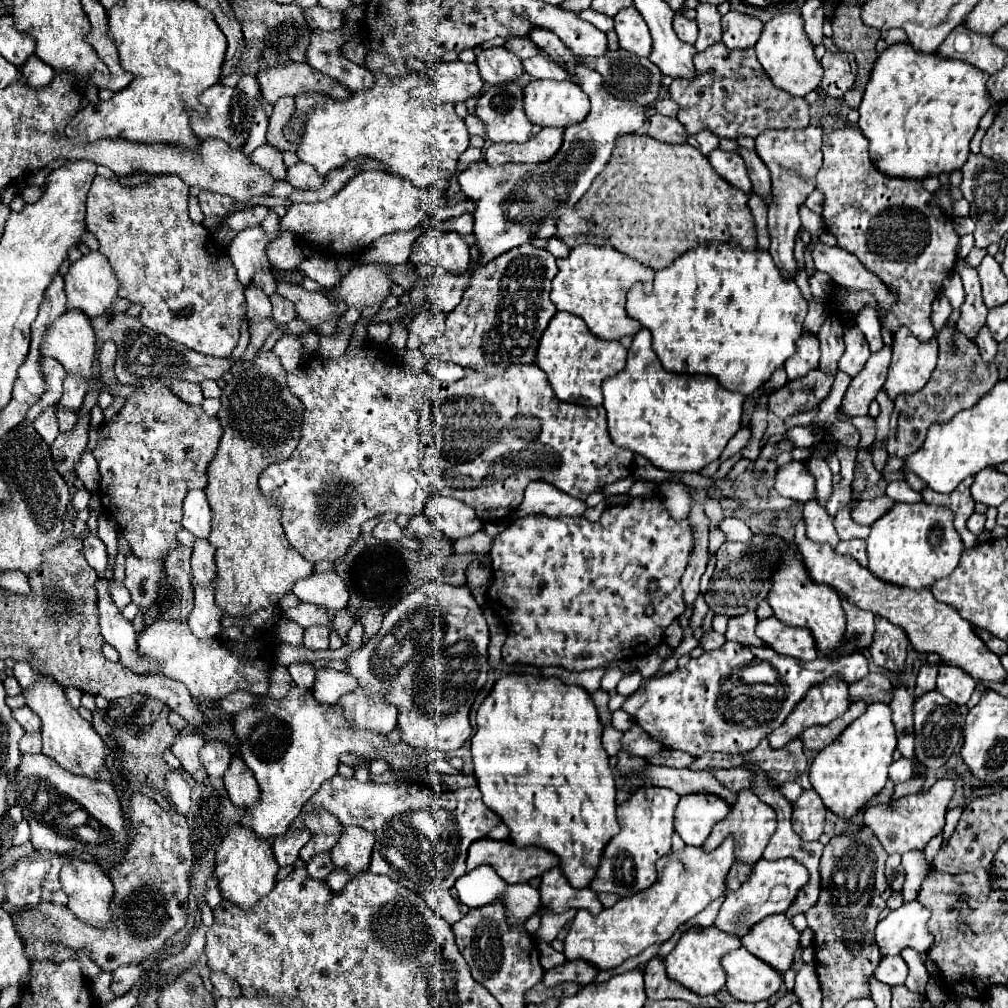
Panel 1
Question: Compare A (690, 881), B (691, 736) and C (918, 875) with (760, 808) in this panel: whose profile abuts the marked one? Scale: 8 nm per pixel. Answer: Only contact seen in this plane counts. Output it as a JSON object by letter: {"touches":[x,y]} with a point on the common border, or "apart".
{"A":{"touches":[721,843]},"B":"apart","C":"apart"}

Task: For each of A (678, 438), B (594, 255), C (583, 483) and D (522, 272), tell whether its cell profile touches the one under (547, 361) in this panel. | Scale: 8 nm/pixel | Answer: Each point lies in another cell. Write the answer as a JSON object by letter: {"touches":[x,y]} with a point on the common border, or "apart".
{"A":{"touches":[612,376]},"B":{"touches":[587,325]},"C":{"touches":[557,396]},"D":{"touches":[550,320]}}

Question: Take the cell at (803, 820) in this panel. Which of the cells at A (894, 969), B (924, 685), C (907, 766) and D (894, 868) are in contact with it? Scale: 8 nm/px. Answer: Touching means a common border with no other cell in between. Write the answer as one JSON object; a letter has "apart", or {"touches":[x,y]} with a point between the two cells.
{"A":"apart","B":"apart","C":"apart","D":"apart"}

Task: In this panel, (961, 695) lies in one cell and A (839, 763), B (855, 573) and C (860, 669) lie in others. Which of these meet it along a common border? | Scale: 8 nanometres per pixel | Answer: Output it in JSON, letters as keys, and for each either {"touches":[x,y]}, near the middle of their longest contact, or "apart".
{"A":"apart","B":{"touches":[961,668]},"C":"apart"}

